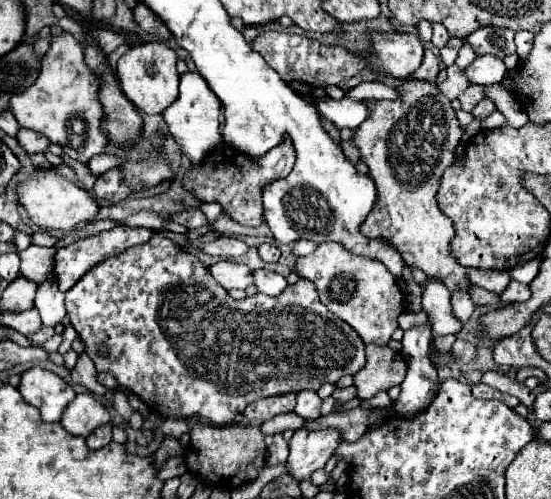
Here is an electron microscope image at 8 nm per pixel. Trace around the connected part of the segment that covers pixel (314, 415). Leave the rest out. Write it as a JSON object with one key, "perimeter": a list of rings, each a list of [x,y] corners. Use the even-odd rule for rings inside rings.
{"perimeter":[[[298,391],[296,393],[296,413],[302,415],[304,419],[320,419],[322,417],[322,399],[318,397],[316,391]]]}

